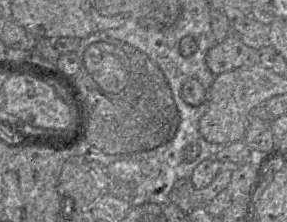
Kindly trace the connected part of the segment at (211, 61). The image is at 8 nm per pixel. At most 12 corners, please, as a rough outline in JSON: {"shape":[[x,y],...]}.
{"shape":[[232,31],[209,49],[214,75],[259,63],[259,52]]}

